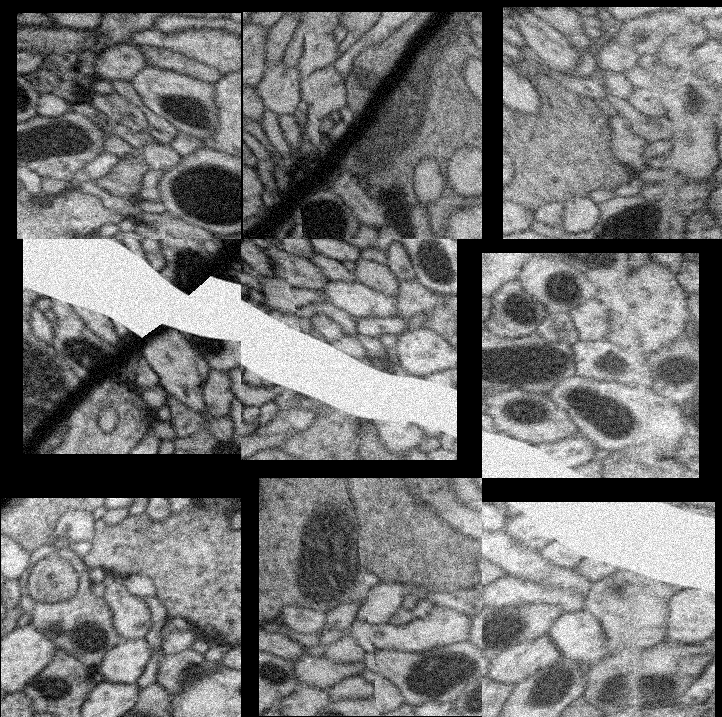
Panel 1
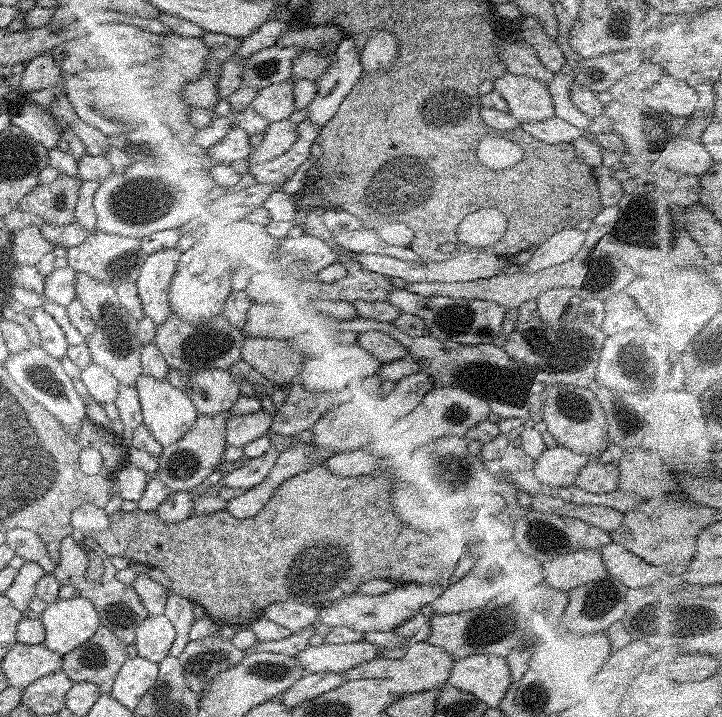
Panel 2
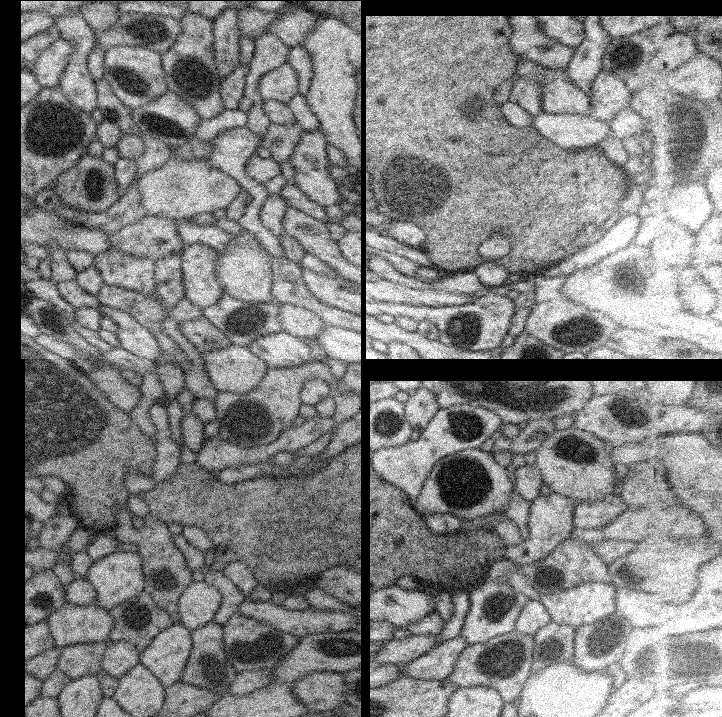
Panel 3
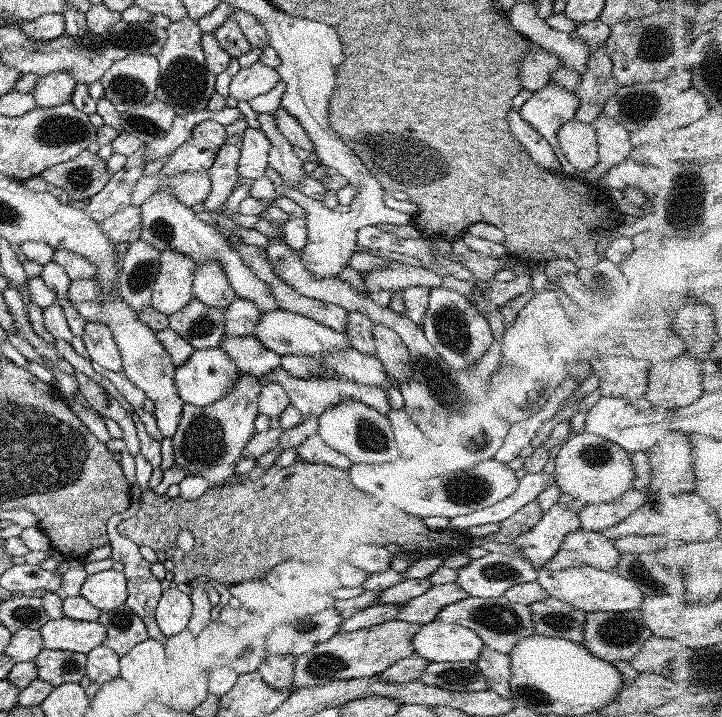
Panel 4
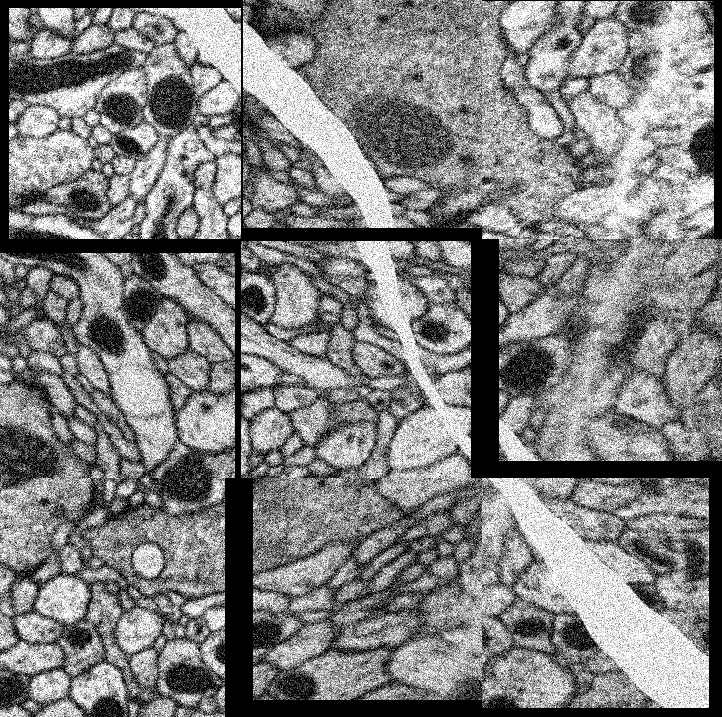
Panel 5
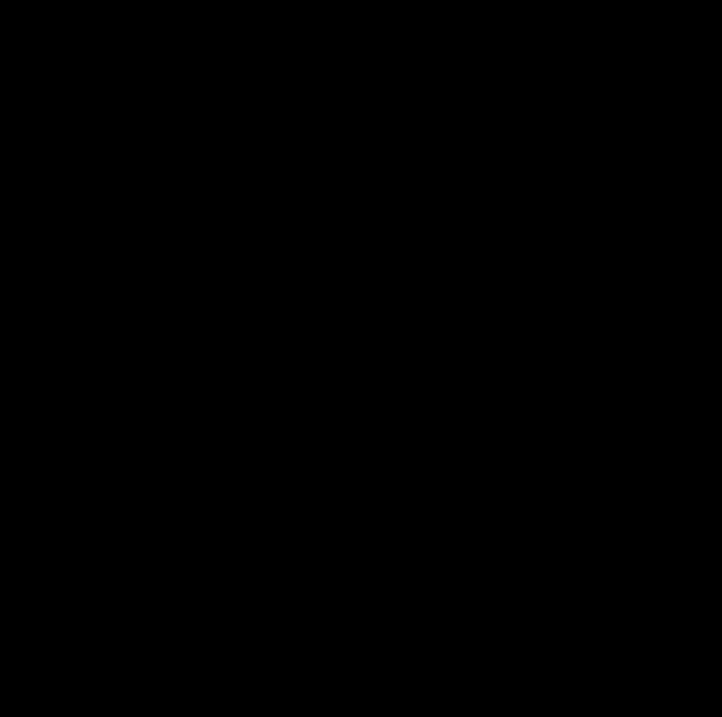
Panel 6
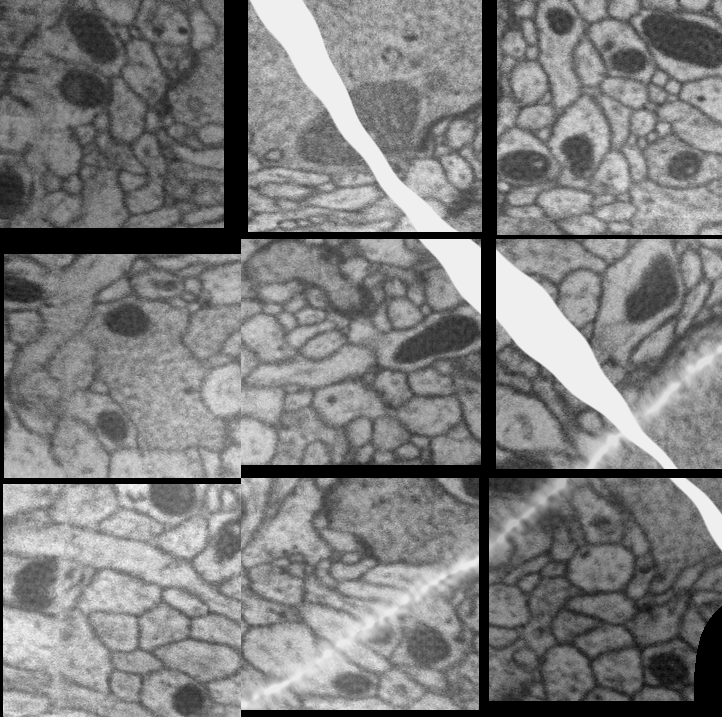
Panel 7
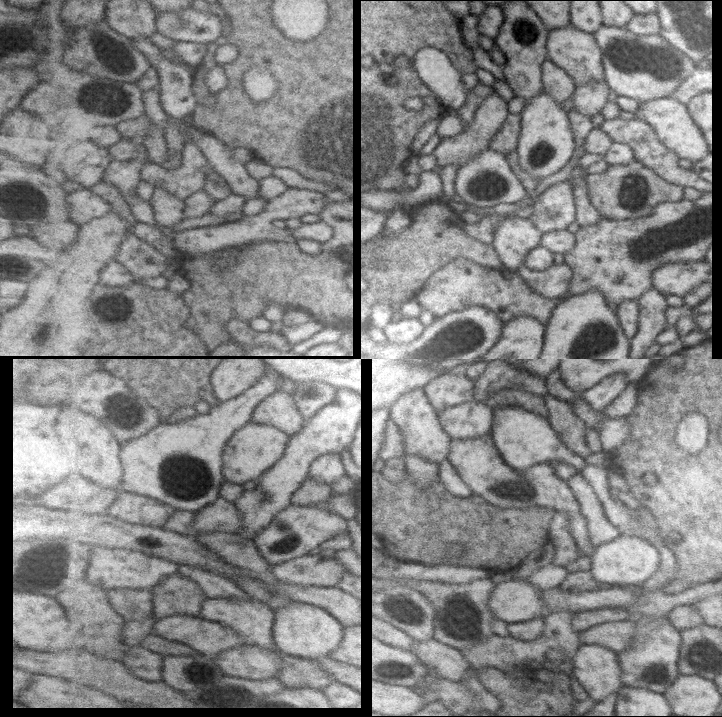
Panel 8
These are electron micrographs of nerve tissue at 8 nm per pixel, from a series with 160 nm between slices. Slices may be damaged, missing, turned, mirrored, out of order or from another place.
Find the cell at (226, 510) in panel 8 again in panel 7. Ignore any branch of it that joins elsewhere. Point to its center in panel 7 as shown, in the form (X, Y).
(185, 541)

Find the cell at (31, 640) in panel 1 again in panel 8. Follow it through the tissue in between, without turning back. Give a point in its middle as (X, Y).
(628, 561)

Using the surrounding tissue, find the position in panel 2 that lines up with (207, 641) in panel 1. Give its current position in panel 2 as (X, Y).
(214, 625)

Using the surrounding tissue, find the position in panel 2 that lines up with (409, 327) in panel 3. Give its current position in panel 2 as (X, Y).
(386, 322)

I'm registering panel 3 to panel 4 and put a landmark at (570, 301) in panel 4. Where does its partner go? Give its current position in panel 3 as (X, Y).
(579, 295)

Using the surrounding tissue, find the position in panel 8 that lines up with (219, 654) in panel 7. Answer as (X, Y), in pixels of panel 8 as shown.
(238, 630)

